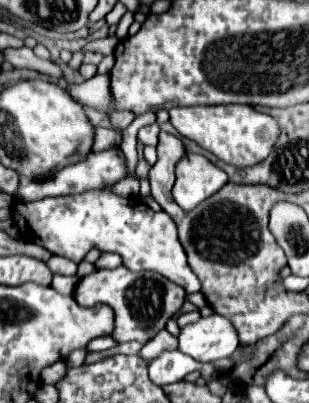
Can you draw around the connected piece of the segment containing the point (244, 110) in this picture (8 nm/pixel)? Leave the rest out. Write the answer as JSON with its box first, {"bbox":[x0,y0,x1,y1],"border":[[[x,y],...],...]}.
{"bbox":[168,105,278,167],"border":[[[208,105],[208,107],[174,107],[168,111],[170,123],[174,129],[192,141],[196,141],[202,149],[214,153],[218,159],[236,165],[250,167],[264,159],[276,139],[278,139],[278,123],[266,115],[256,111],[250,105]]]}

